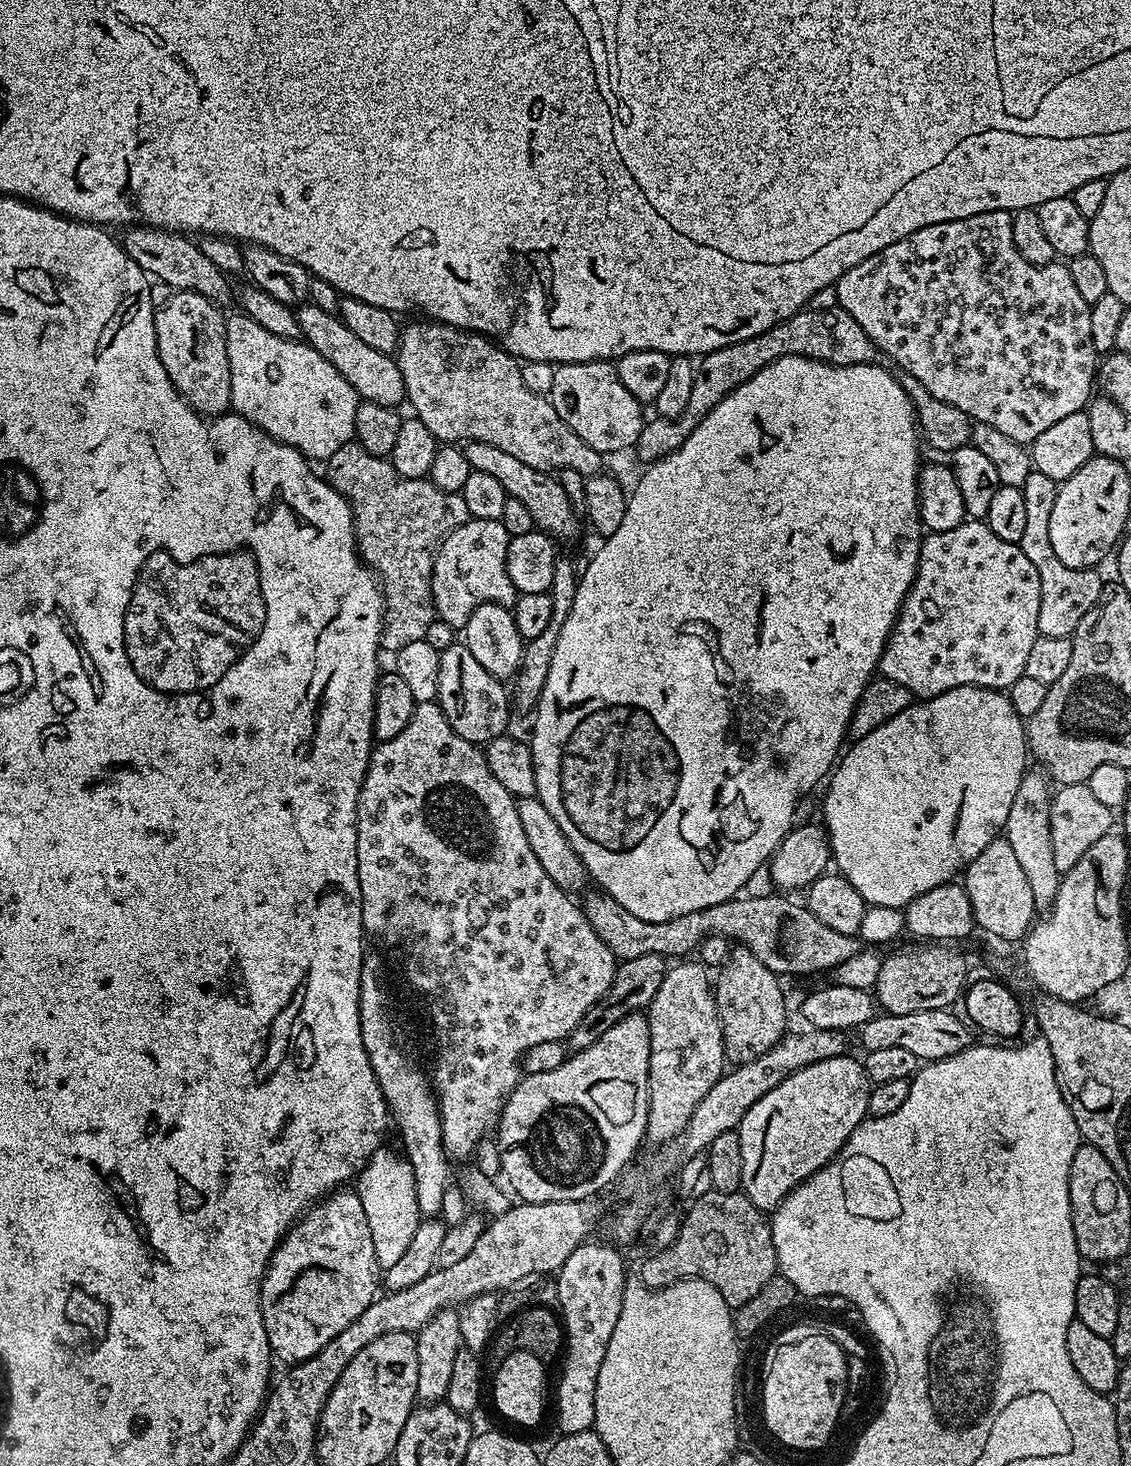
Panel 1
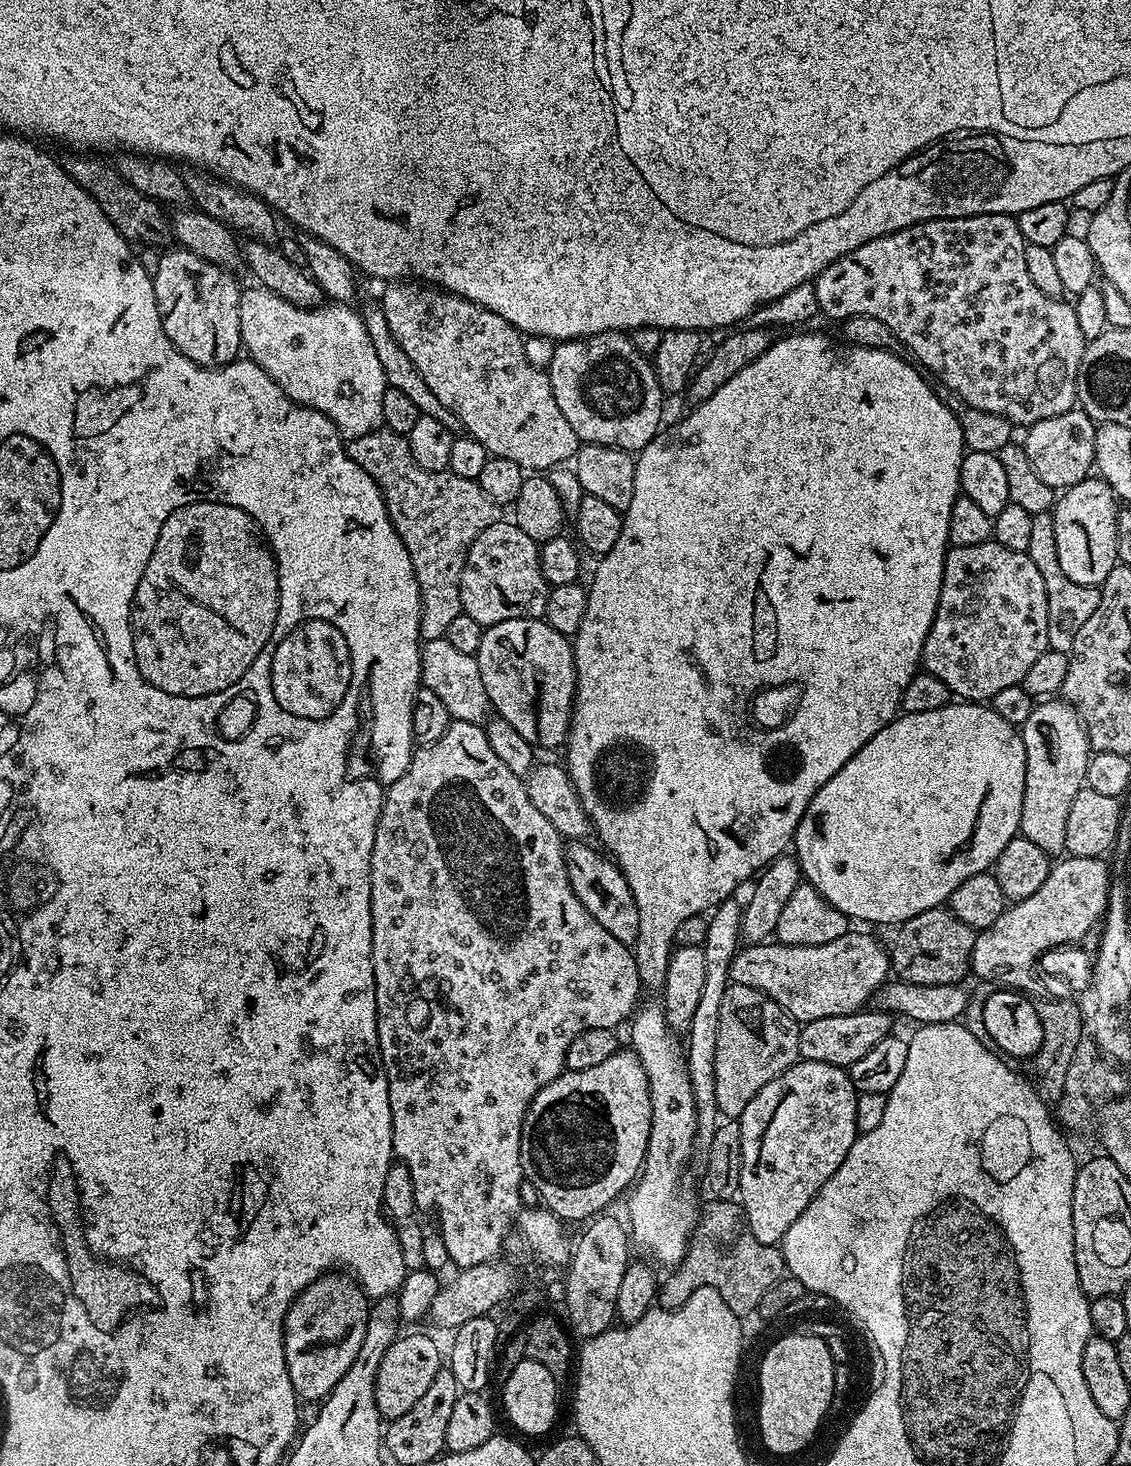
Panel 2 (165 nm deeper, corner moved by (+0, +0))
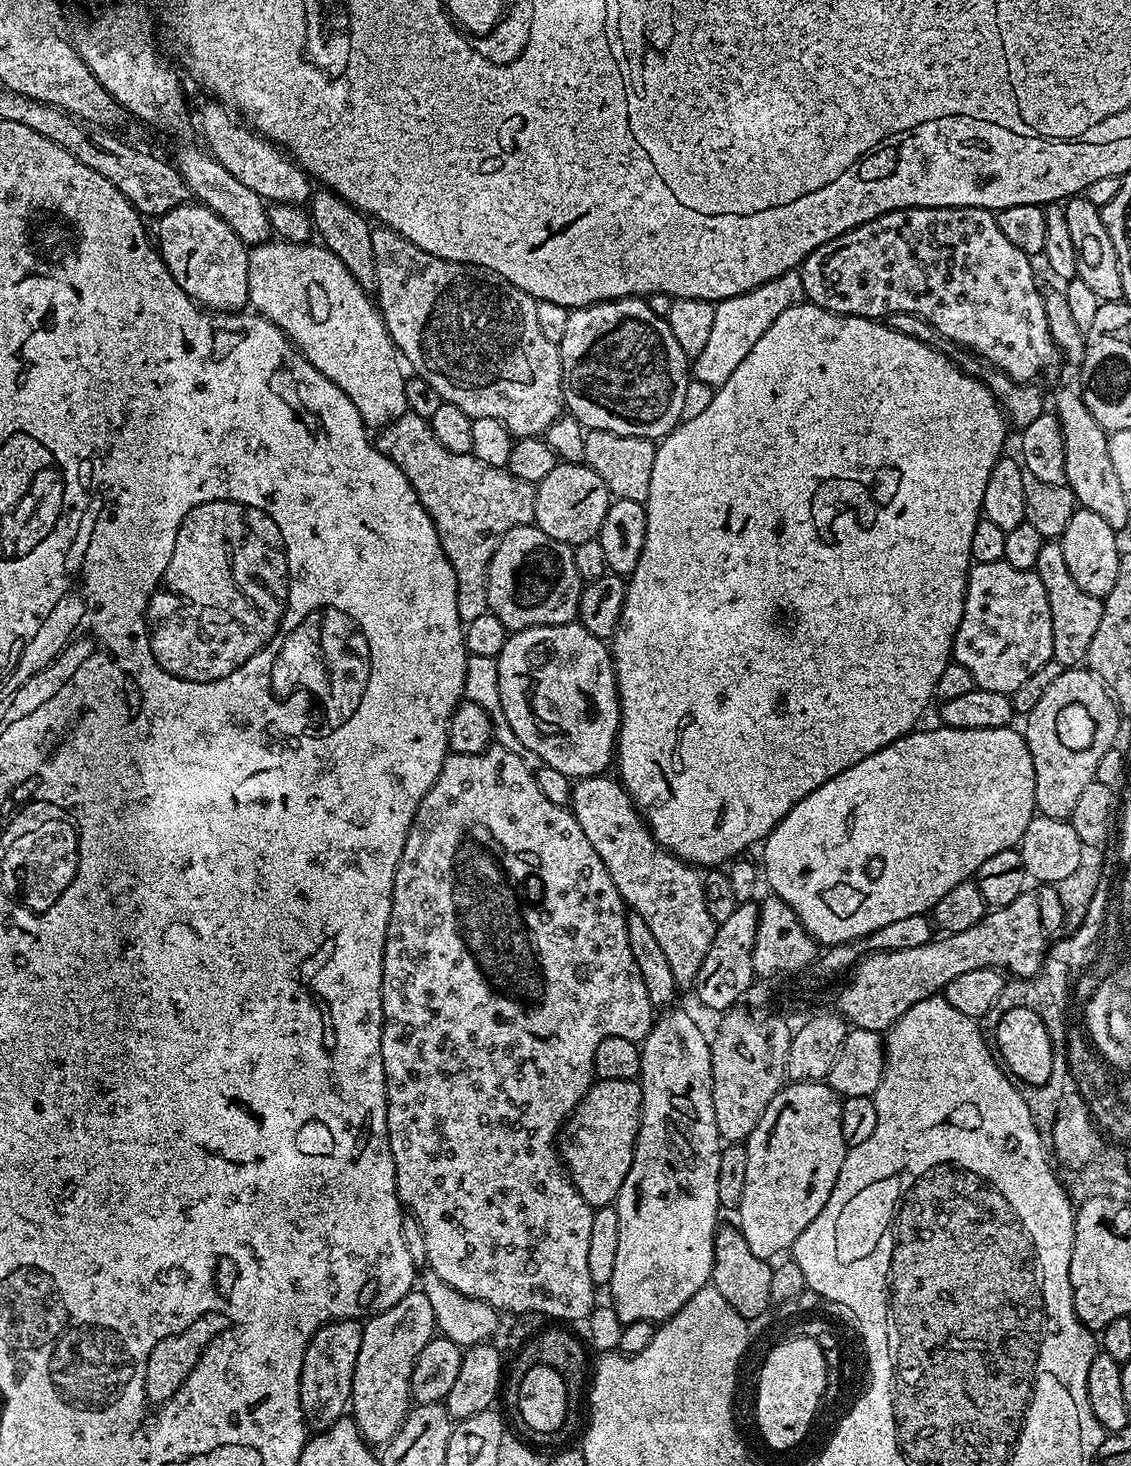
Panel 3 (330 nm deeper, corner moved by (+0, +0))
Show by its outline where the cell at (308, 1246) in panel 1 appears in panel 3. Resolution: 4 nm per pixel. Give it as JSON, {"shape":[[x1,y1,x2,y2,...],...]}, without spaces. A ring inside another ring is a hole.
{"shape":[[333,1320,324,1324,310,1338,300,1371,300,1405,305,1425,313,1433,324,1432,340,1420,349,1407,354,1382,354,1366,362,1346,360,1320]]}

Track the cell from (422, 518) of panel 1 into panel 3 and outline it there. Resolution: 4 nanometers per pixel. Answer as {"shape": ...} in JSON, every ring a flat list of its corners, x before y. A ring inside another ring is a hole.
{"shape":[[405,412,402,418,397,420,389,420,386,427,379,429,374,436,374,446,386,458,390,458,394,462,394,466,398,466,398,470,402,470,402,474,406,474,406,478,412,484,412,488,418,494,418,498,422,502,422,506,430,514,430,518,436,527,436,533,440,539,442,550,446,554,446,558,450,562,450,566,456,575,456,585,458,586,458,614,464,624,474,622,474,618,486,614,488,610,488,599,486,598,486,582,488,581,488,567,490,566,490,558,496,549,496,542,500,537,505,536,510,530,514,530,514,526,522,526,530,524,534,521,534,498,536,497,536,485,530,482,522,482,522,478,514,478,514,474,510,474,507,468,495,468,494,466,486,466,486,462,478,462,478,458,474,458,471,454,454,454,450,450,446,450,446,446,442,446,432,433,431,423,422,418,418,418,418,414,413,412]]}

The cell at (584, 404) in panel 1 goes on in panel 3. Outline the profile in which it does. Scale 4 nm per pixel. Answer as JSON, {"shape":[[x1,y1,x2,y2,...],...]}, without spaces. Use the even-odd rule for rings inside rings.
{"shape":[[623,296,620,300,603,300,585,308,571,309,566,318,566,331,564,331,559,346,560,361,562,362,564,406,585,429,606,430,614,434,626,434,627,436,637,436,638,438,659,442,676,428,676,425,680,423,685,415,684,403,688,400,688,380,690,384,690,359,686,353,682,352,682,347,678,346,678,341,671,334,670,326,667,324,665,317,654,314,654,310,650,310,647,299,638,296]]}

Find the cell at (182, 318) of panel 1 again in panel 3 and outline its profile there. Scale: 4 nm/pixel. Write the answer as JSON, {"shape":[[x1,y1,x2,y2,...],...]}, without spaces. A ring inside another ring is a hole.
{"shape":[[185,202,159,217,160,224,154,228,154,240,158,245,164,265,170,270,174,282,186,290,190,299,213,312,239,312,248,304,248,254,250,248,239,240,238,234,222,222,218,214,211,212,205,204]]}

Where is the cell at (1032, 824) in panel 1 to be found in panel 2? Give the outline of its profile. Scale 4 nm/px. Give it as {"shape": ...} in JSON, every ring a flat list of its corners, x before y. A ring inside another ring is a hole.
{"shape":[[1048,698,1033,707,1022,725,1022,735,1026,746,1026,790,1022,798,1019,835,1030,838,1034,846,1042,846,1049,857,1056,858,1064,852,1066,846,1066,821,1070,815,1070,805,1074,803,1078,790,1085,787,1086,766,1090,755,1088,731,1084,729,1078,713,1064,703,1063,699]]}

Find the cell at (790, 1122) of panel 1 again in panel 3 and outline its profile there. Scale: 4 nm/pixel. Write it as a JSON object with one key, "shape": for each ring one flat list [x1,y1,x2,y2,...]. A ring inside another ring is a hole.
{"shape":[[798,1080,785,1083,783,1088,770,1098,770,1106,762,1110,758,1126,749,1134,746,1141,746,1190,742,1190,738,1215,740,1233,746,1238,753,1254,758,1258,771,1261,779,1252,787,1253,792,1243,818,1218,834,1182,838,1182,838,1170,842,1162,846,1145,842,1138,842,1098,827,1082,819,1080]]}

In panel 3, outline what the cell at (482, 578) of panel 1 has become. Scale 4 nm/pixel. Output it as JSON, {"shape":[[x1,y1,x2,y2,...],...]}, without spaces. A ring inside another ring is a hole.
{"shape":[[535,523,514,526,496,542,490,558,486,598,488,610,506,626,509,633,538,626,571,624,577,619,578,602,585,581,574,566,574,548,563,544,550,534,542,534]]}

